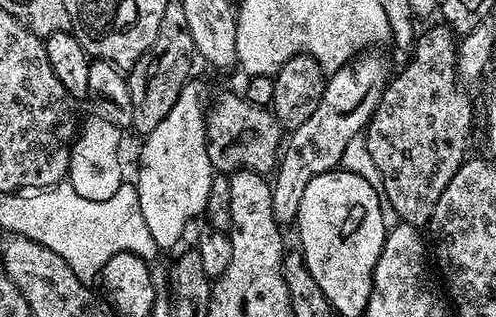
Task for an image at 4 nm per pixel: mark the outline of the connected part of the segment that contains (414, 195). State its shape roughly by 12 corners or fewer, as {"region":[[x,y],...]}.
{"region":[[422,32],[367,125],[388,208],[425,227],[467,155],[458,38]]}

